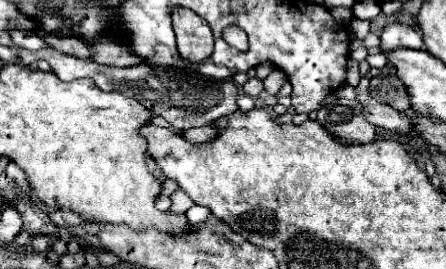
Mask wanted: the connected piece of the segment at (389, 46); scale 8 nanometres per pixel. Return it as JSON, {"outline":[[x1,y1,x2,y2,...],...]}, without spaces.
{"outline":[[388,24,380,36,380,50,386,54,396,48,416,48,418,50,422,48,422,36,412,26]]}

